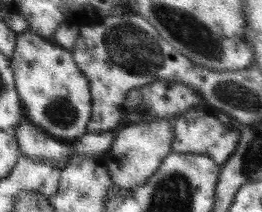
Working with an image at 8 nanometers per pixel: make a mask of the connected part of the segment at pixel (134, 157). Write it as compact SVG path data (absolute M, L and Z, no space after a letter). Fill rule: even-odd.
M175 117L163 118L163 120L151 120L145 123L127 125L117 136L111 149L104 156L106 159L109 177L113 184L119 188L131 190L145 183L161 162L170 154L173 143L173 123Z

